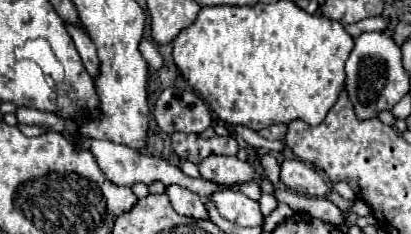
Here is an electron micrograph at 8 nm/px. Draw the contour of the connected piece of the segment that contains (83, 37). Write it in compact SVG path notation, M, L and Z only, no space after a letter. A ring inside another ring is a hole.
M67 24L67 32L71 34L71 38L73 38L75 46L77 46L77 52L79 52L79 56L81 56L87 72L89 72L93 78L97 78L97 74L99 74L99 56L97 56L95 44L93 44L91 38L89 38L81 28L77 28L77 26Z

